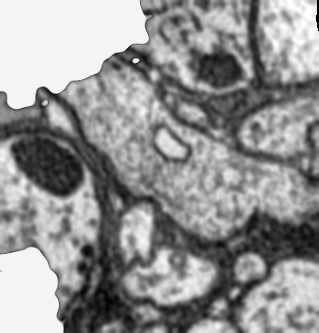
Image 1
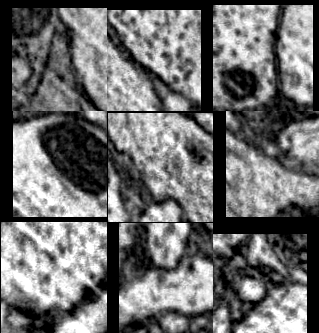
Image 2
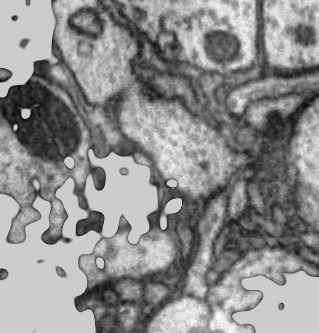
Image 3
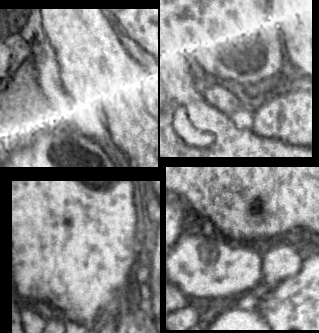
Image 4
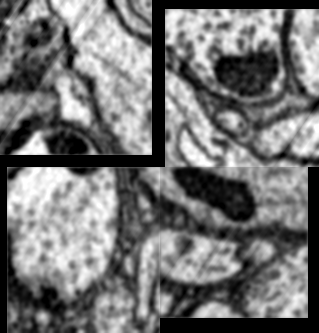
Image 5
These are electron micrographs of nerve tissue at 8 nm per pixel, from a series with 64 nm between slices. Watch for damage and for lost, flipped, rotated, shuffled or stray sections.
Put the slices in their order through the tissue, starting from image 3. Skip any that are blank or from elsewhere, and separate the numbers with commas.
3, 2, 1, 4, 5

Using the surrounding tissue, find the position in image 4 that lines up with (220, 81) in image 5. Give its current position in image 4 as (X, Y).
(214, 56)

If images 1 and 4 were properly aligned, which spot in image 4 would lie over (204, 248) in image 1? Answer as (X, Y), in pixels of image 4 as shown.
(235, 241)

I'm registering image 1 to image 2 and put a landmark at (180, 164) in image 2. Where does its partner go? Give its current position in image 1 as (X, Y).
(156, 156)

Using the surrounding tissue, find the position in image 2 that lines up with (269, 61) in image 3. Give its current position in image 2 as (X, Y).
(286, 95)

